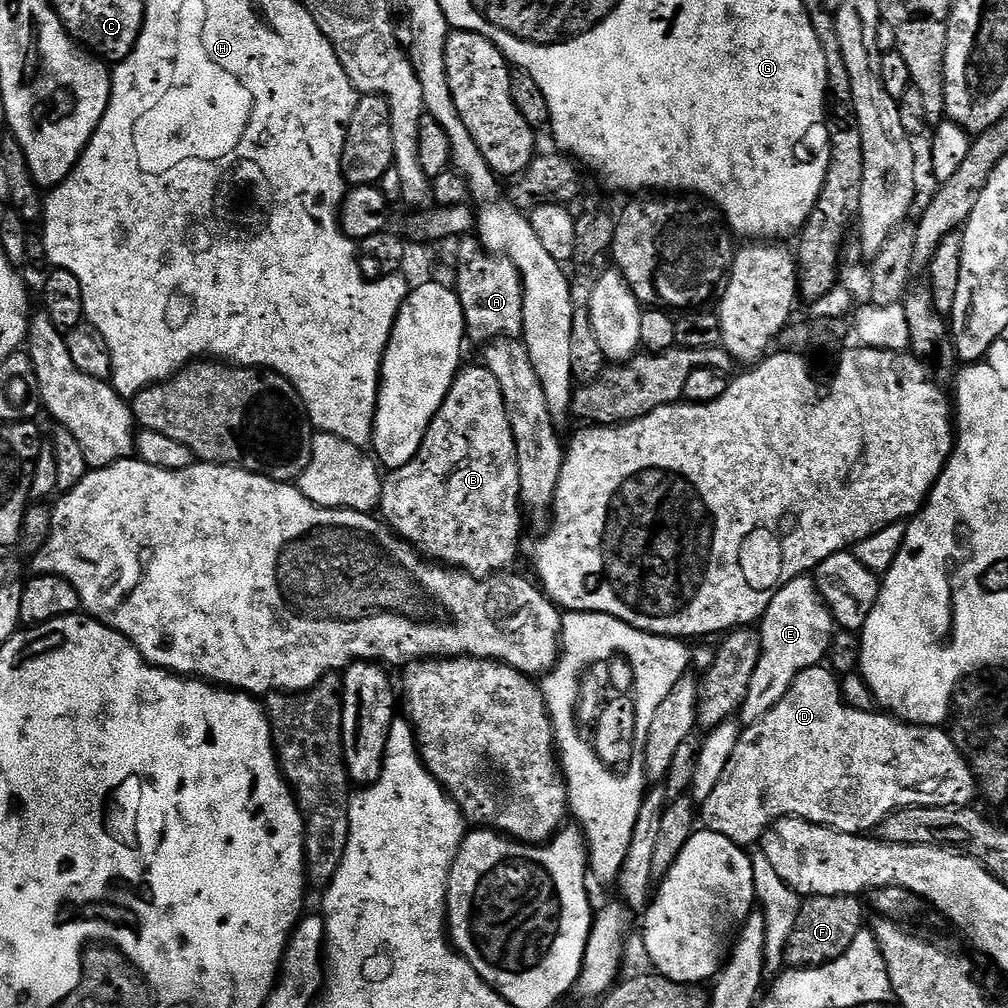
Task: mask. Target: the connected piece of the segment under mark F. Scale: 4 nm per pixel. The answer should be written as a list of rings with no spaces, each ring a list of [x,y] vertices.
[[[860,896],[807,897],[807,899],[801,903],[798,922],[790,934],[790,942],[784,951],[785,961],[787,961],[793,969],[817,968],[823,964],[829,964],[831,960],[836,960],[842,954],[846,954],[846,950],[850,950],[854,938],[858,938],[858,934],[865,931],[866,928],[866,924],[864,924],[864,908],[860,905],[860,902],[862,902]]]

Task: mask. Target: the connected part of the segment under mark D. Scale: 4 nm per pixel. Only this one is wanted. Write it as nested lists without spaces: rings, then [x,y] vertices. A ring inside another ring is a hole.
[[[817,666],[810,670],[802,670],[802,674],[794,678],[786,698],[782,698],[782,702],[778,702],[778,706],[774,706],[774,710],[767,712],[756,724],[749,724],[741,731],[738,746],[734,746],[734,754],[730,754],[730,762],[726,762],[726,770],[722,770],[722,778],[718,786],[714,786],[714,794],[710,794],[710,798],[702,806],[702,824],[707,831],[722,834],[730,838],[730,842],[741,846],[759,845],[769,826],[785,818],[808,820],[811,824],[825,824],[828,828],[839,832],[868,834],[890,813],[900,808],[913,808],[914,806],[962,806],[967,808],[973,803],[972,799],[977,799],[977,796],[976,775],[972,773],[972,767],[968,765],[966,758],[958,750],[956,743],[952,741],[951,735],[943,727],[906,724],[902,720],[897,720],[895,716],[885,714],[880,710],[863,712],[857,708],[850,708],[840,694],[840,680],[837,673],[833,672],[831,667]]]

